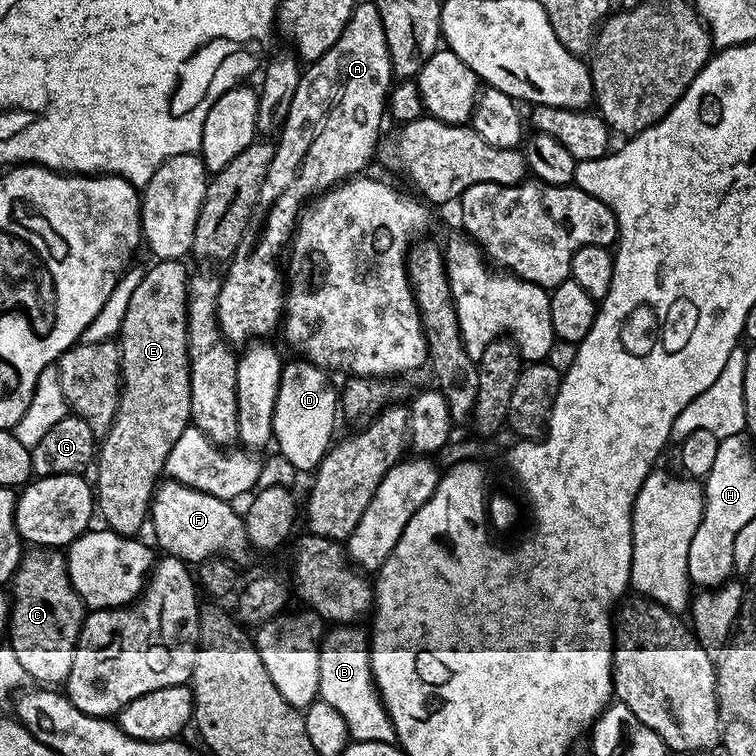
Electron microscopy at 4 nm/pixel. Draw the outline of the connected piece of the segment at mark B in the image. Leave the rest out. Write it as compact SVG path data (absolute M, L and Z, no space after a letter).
M337 625L323 635L319 648L317 695L342 715L351 741L382 741L393 744L396 741L396 731L372 680L370 638L365 631L363 633L358 629L349 625Z

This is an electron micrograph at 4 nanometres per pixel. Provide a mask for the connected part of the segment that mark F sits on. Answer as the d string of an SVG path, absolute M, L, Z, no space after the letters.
M171 478L161 479L156 485L150 509L150 528L152 524L152 532L156 535L155 547L160 547L163 555L183 560L189 566L200 565L212 556L239 562L250 545L243 515L232 508L235 507L222 498L214 498Z

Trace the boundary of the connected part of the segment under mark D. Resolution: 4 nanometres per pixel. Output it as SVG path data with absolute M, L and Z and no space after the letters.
M303 358L295 359L281 367L272 422L273 441L290 465L311 473L333 443L336 412L338 416L338 392L330 384L329 375L323 369Z

